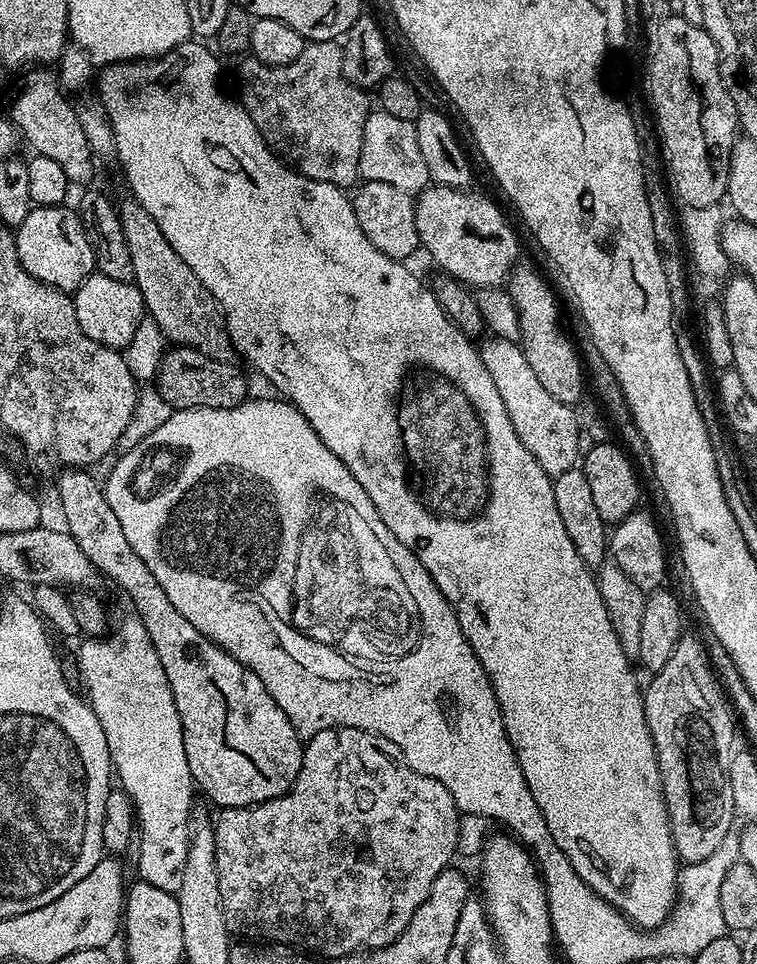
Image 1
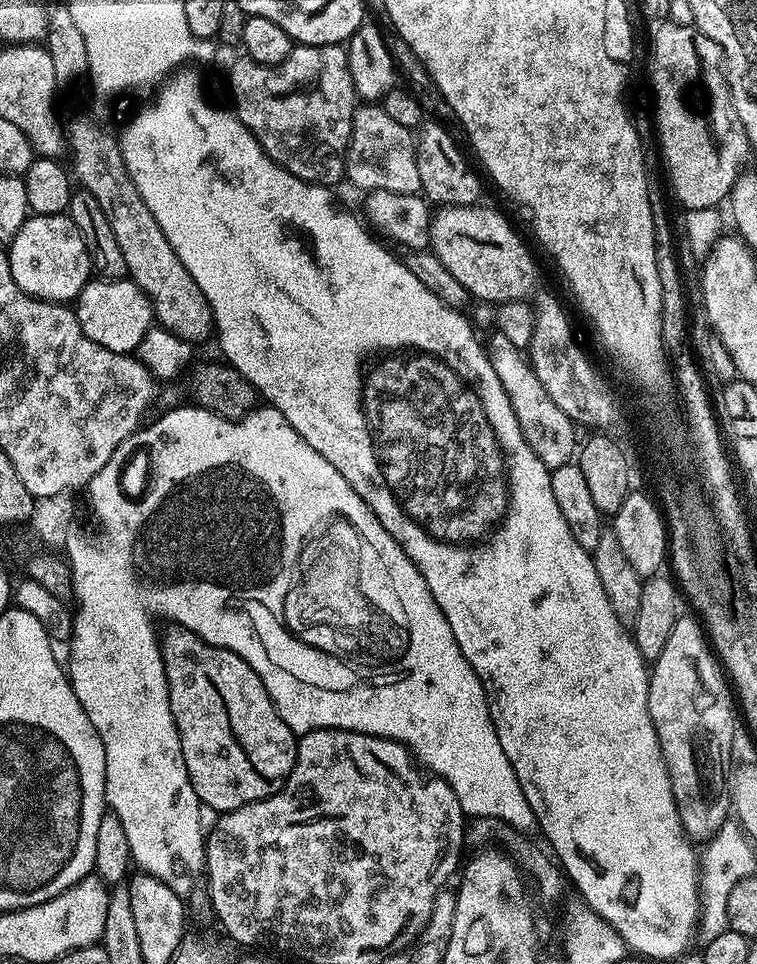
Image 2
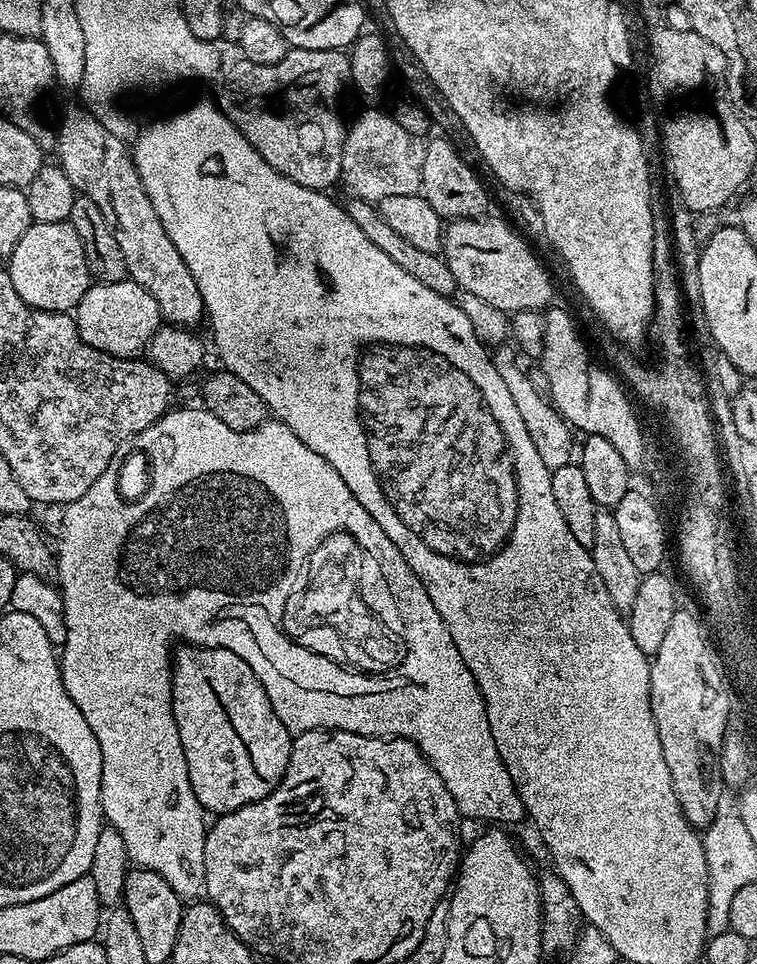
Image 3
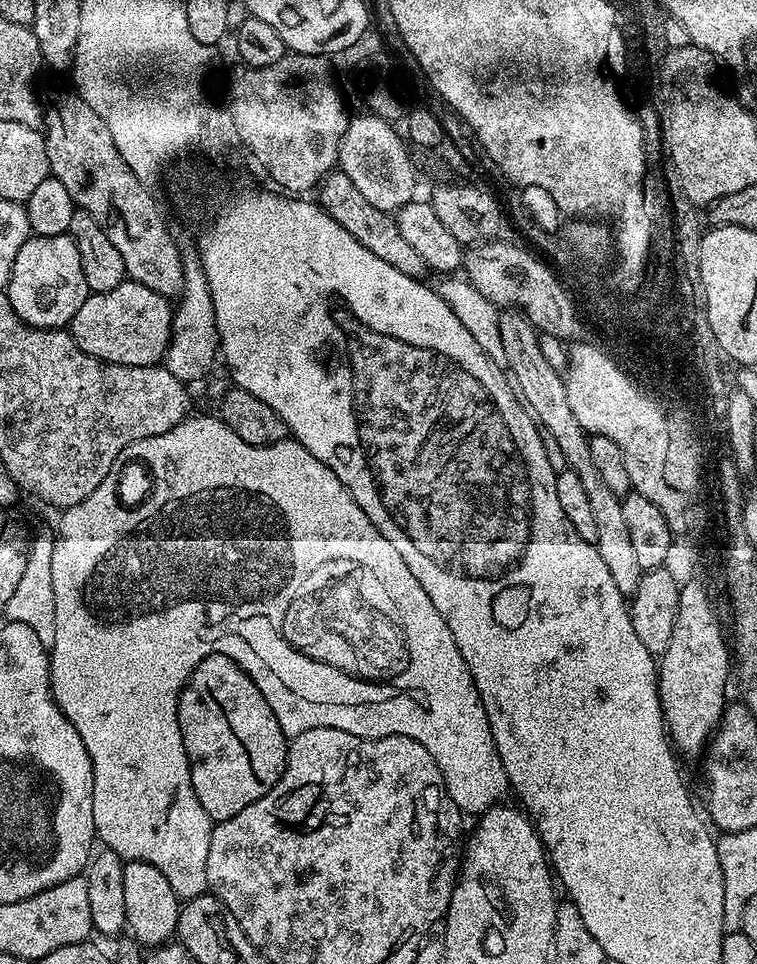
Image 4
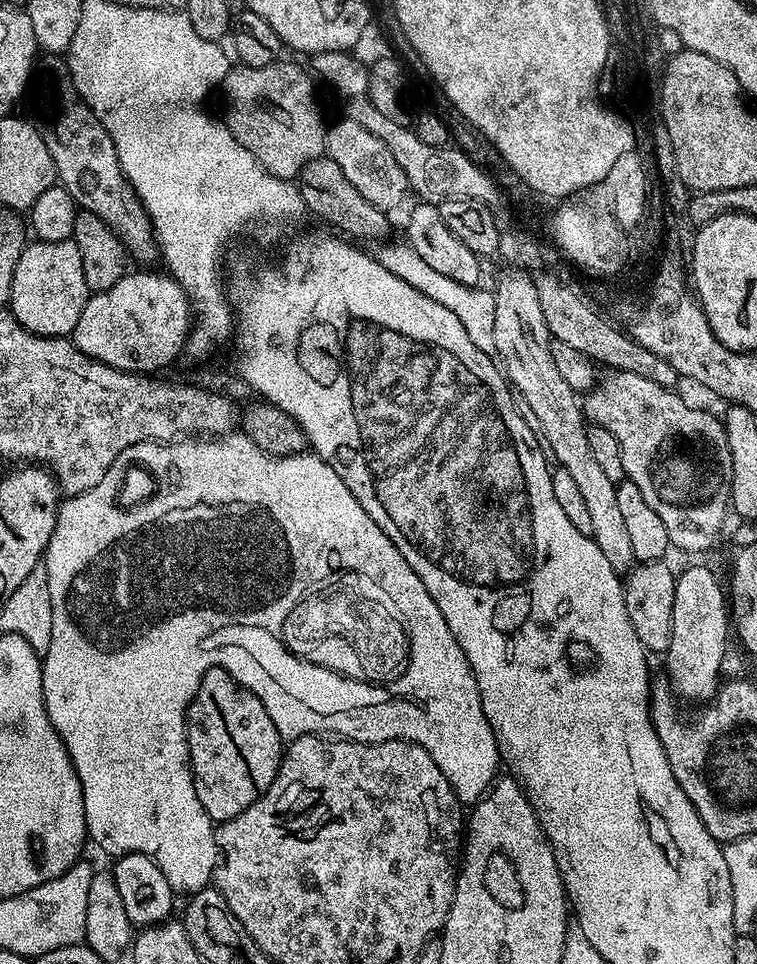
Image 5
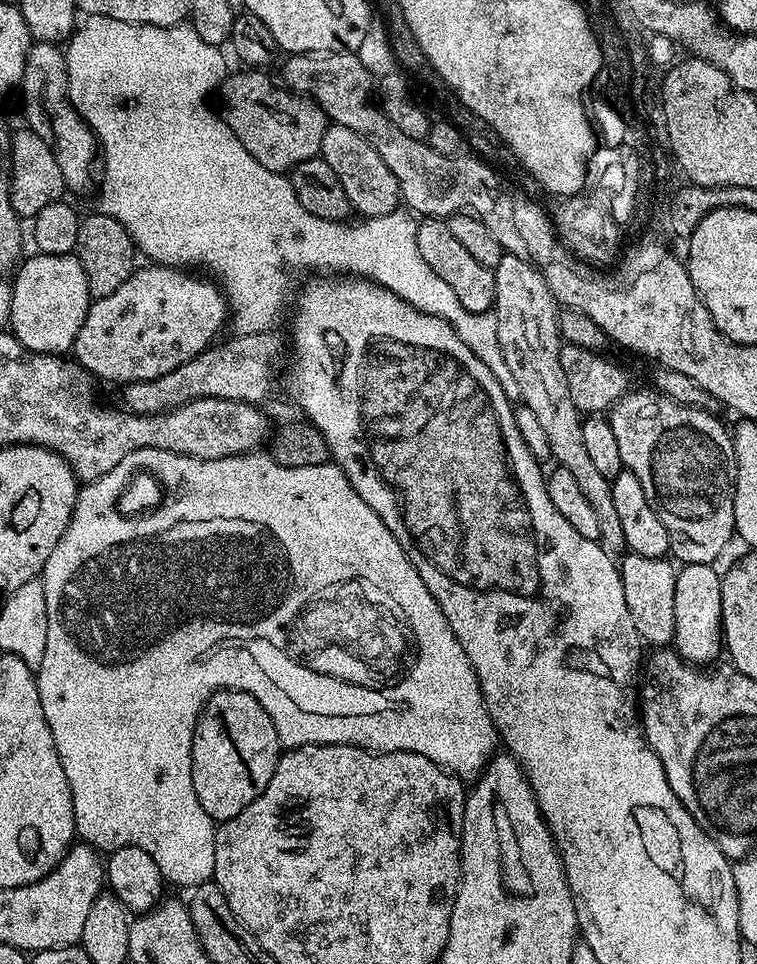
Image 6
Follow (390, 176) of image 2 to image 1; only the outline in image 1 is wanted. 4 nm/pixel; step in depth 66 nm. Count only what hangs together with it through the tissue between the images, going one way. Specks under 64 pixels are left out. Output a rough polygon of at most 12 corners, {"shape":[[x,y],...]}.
{"shape":[[369,111],[361,181],[418,194],[430,181],[413,121]]}

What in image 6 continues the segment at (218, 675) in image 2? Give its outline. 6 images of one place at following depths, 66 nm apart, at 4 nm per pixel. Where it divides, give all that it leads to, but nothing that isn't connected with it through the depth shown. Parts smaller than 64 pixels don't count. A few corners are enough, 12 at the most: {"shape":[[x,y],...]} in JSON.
{"shape":[[248,692],[204,703],[194,794],[214,822],[266,790],[282,745]]}

